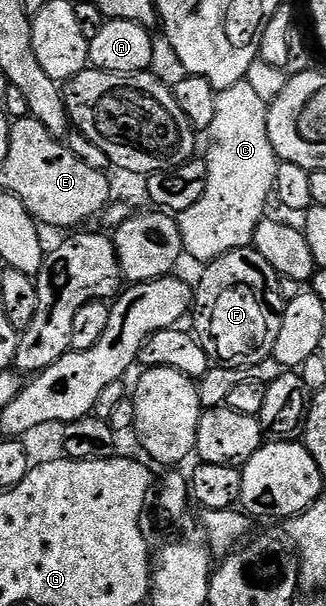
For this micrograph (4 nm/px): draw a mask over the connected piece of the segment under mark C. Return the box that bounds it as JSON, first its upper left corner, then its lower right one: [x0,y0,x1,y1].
[176,81,280,263]

